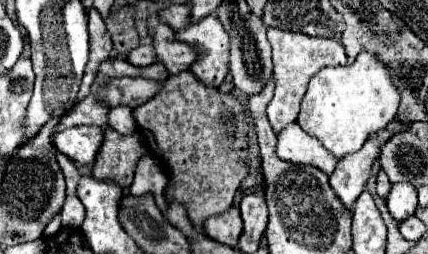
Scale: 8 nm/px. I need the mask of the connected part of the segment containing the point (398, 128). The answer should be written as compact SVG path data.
M393 120L385 130L371 136L363 144L361 150L353 152L353 154L347 154L345 158L339 160L335 172L329 176L329 182L331 182L331 188L335 190L335 194L341 198L341 202L349 210L353 208L359 194L365 190L365 184L371 178L373 162L379 158L379 152L383 148L383 144L391 136L395 136L395 134L399 134L403 130L409 130L409 124Z

